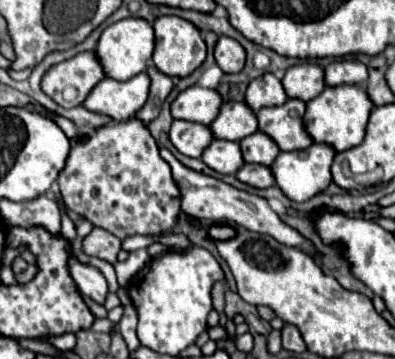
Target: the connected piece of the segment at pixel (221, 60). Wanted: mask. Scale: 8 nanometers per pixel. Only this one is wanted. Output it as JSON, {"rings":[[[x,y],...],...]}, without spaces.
{"rings":[[[221,36],[215,44],[215,62],[225,74],[239,72],[245,64],[245,50],[237,40]]]}

